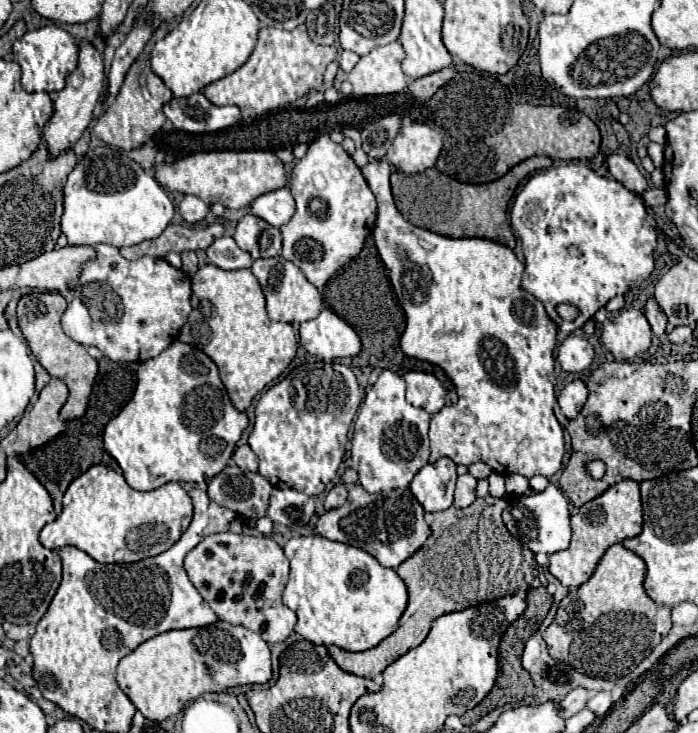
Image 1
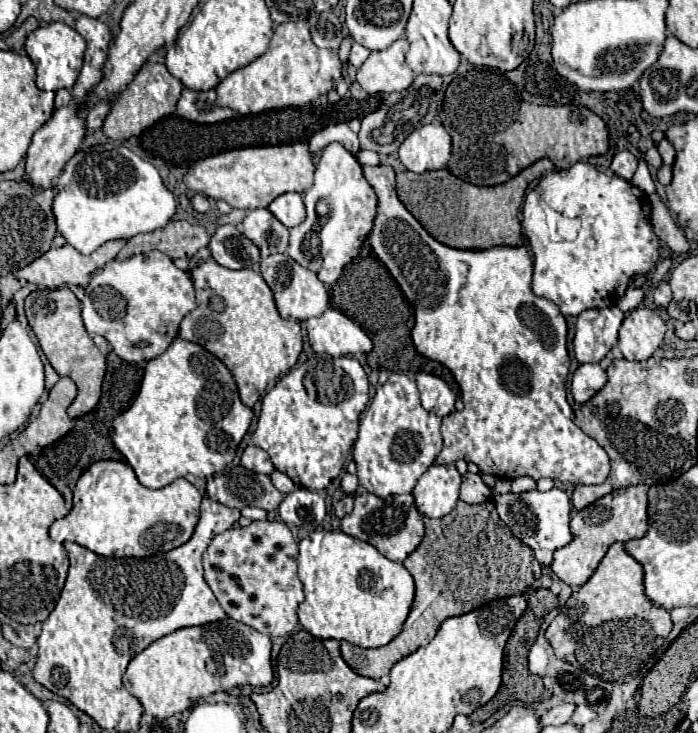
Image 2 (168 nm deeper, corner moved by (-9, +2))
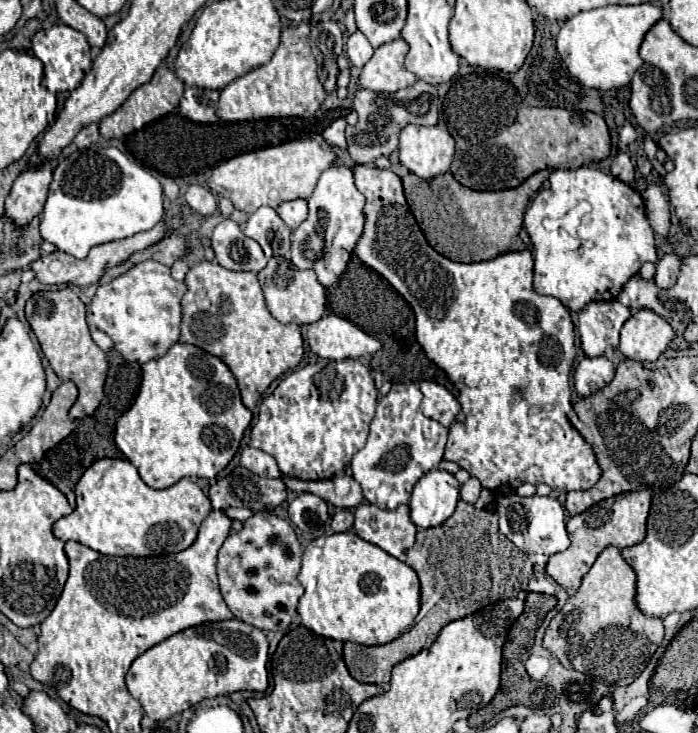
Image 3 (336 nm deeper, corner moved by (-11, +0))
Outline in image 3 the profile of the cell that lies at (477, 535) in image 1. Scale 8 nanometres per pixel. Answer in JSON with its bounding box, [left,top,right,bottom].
[343,500,533,686]

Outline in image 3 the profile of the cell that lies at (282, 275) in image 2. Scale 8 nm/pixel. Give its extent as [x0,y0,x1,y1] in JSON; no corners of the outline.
[259,258,325,326]

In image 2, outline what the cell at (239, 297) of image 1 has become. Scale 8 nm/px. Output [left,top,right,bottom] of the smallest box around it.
[179,258,303,408]

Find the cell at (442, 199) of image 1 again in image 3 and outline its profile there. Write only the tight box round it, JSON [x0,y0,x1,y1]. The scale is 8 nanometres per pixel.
[403,170,551,262]

